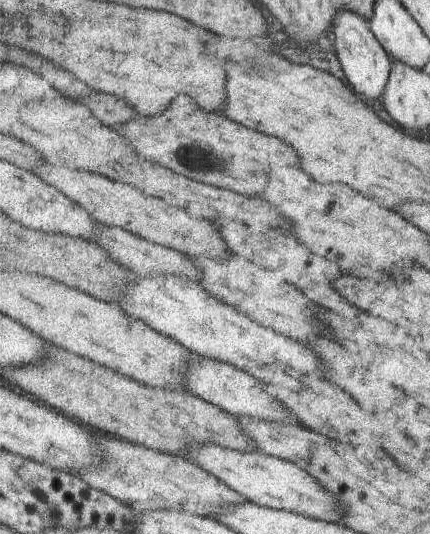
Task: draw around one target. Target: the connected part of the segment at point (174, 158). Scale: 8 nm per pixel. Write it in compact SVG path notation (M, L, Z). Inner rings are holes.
M178 96L160 116L130 120L122 132L148 160L196 178L198 182L242 190L242 194L262 194L262 190L270 186L270 170L298 158L298 150L292 150L282 138L270 138L258 130L248 130L246 126L232 122L226 116L206 112L190 96Z

